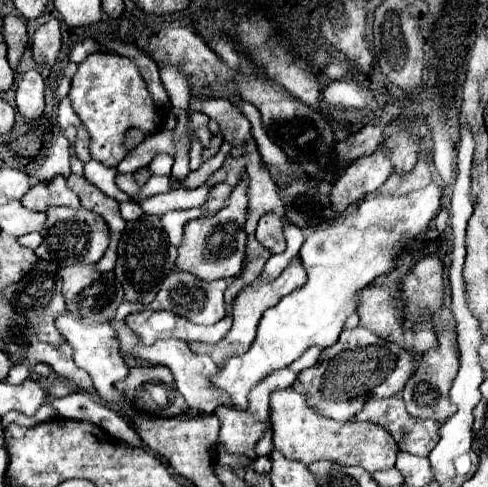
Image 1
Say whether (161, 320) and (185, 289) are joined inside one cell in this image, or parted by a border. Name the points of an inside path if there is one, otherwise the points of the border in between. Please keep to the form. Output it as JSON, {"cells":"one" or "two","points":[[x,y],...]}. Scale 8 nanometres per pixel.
{"cells":"two","points":[[149,307],[153,310],[173,311],[181,318],[188,319],[189,322],[207,326],[215,325],[218,321],[221,321],[229,310]]}

